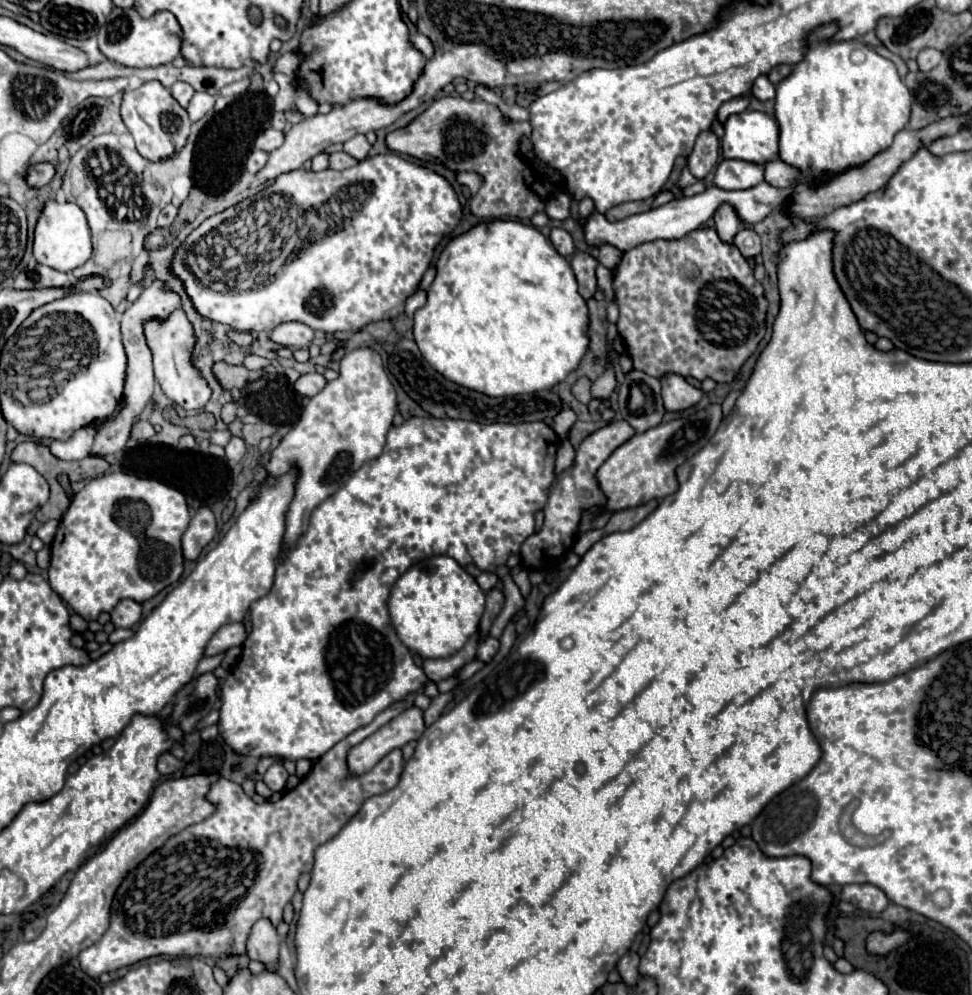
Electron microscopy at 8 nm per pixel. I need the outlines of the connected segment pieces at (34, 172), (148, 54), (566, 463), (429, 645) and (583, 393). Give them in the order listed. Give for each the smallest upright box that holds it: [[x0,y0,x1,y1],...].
[[27,164,55,186],[99,8,181,68],[555,440,575,474],[387,556,485,658],[572,378,592,405]]

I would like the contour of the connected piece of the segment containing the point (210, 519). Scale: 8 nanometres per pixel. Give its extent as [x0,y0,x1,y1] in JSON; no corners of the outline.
[183,508,215,562]

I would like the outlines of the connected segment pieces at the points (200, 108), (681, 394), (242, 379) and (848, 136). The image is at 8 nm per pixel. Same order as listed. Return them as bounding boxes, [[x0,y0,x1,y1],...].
[[187,92,215,122],[661,374,703,412],[213,362,263,390],[775,24,911,186]]

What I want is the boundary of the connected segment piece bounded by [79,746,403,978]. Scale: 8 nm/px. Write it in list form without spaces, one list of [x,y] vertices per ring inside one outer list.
[[[333,746],[323,758],[319,758],[311,774],[301,780],[297,788],[289,790],[273,804],[255,804],[239,784],[219,778],[209,792],[209,800],[217,804],[217,812],[203,822],[185,828],[181,834],[171,836],[123,880],[113,900],[111,928],[97,944],[79,954],[81,968],[97,978],[103,972],[113,972],[153,956],[229,958],[247,954],[247,936],[259,918],[269,918],[273,926],[283,922],[283,908],[297,892],[299,876],[313,868],[315,848],[337,836],[339,830],[361,810],[367,798],[393,790],[399,782],[401,770],[401,750],[393,750],[379,760],[373,770],[349,778],[345,762],[335,762]]]

